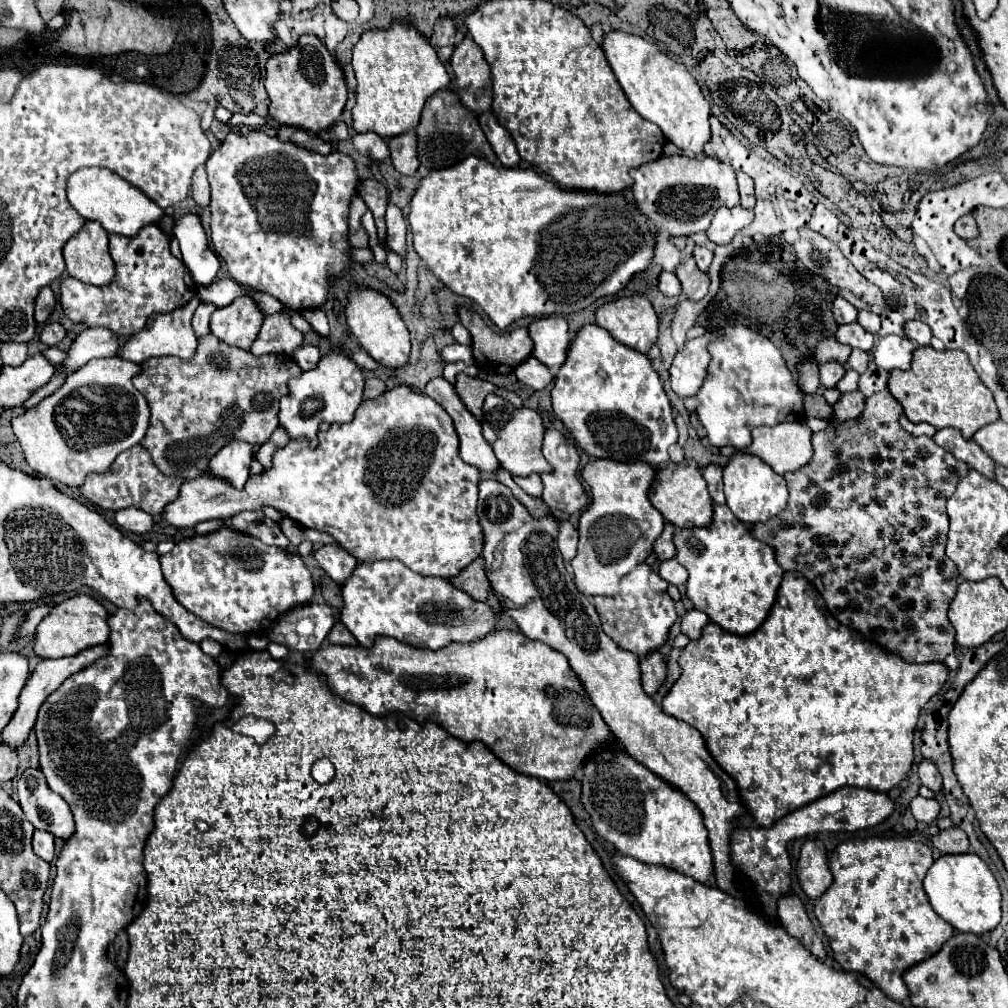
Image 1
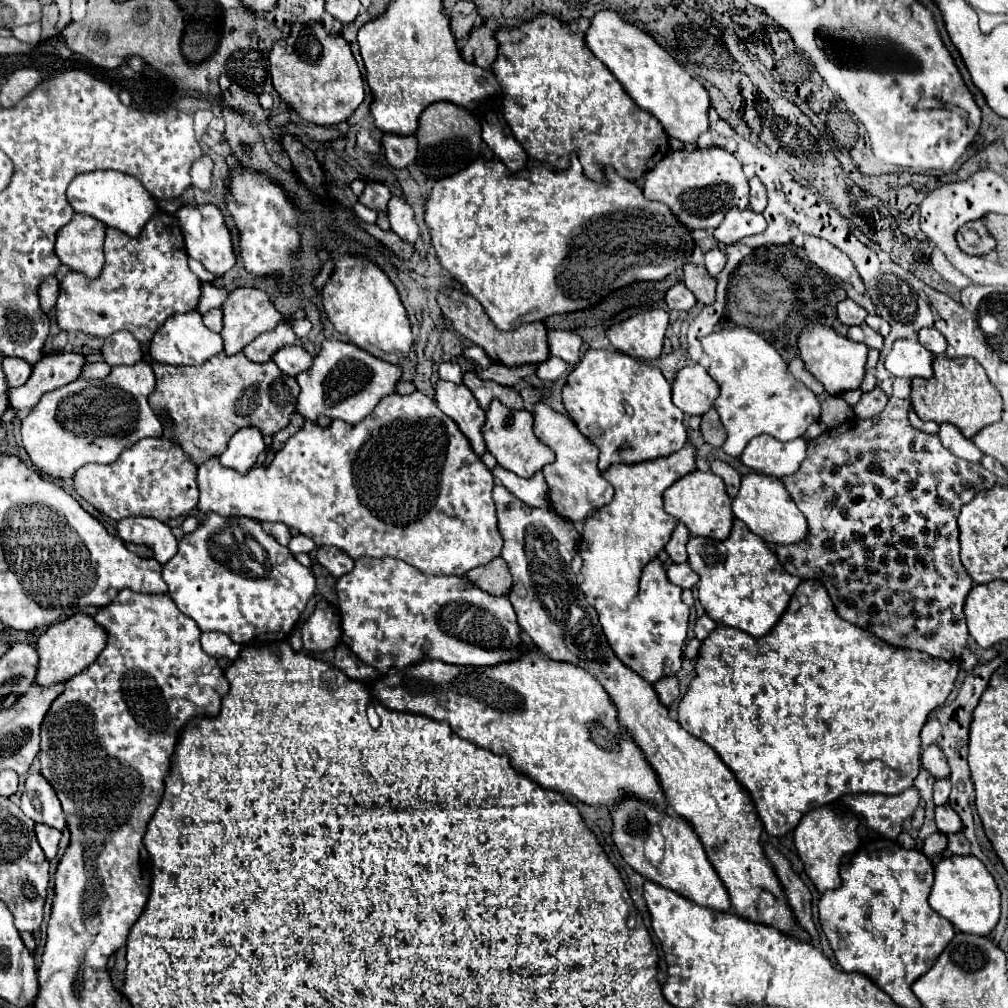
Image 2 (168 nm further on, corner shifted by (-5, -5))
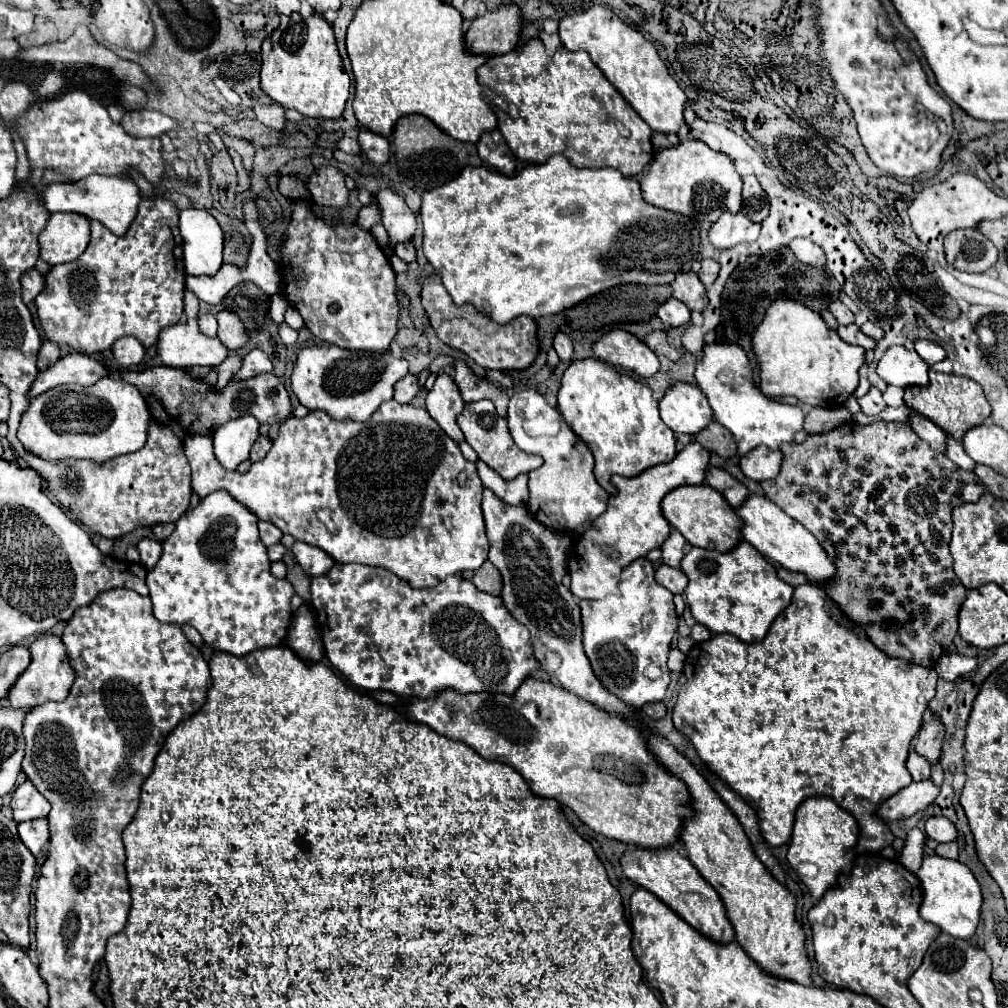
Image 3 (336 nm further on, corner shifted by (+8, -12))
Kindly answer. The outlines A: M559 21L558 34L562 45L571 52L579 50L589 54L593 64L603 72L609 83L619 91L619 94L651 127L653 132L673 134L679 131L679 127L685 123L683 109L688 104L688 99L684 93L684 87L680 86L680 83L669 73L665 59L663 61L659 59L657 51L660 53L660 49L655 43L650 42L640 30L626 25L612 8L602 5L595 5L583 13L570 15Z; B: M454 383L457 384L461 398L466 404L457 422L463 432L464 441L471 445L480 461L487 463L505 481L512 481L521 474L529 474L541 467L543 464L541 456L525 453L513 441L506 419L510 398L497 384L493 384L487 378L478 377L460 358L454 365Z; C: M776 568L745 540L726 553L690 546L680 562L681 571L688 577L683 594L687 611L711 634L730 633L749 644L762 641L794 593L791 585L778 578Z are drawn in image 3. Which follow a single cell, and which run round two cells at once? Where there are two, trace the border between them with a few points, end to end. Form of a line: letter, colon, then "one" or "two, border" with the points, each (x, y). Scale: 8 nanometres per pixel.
A: one
B: two, border (466, 404), (472, 400), (488, 399), (496, 412), (505, 418)
C: one

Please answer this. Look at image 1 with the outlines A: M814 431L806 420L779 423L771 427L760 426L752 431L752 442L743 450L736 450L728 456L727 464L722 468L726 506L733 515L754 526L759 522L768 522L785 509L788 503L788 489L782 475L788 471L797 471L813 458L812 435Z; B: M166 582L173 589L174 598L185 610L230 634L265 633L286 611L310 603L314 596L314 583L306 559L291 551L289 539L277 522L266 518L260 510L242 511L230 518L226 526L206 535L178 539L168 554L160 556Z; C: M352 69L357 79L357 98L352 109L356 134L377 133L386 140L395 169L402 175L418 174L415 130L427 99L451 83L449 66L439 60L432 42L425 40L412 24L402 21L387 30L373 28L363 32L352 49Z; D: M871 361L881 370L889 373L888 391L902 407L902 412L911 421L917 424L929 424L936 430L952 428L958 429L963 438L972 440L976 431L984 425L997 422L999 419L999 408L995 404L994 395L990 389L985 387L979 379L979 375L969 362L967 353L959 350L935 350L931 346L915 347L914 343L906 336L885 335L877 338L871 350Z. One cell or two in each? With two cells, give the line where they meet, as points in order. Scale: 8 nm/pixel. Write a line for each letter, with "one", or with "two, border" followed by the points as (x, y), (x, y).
A: two, border (741, 450), (756, 455), (781, 476)
B: two, border (227, 524), (234, 530), (258, 538), (264, 544), (290, 549)
C: two, border (414, 131), (403, 132), (386, 140)
D: two, border (916, 348), (911, 353), (911, 361), (908, 368), (893, 368), (888, 372)

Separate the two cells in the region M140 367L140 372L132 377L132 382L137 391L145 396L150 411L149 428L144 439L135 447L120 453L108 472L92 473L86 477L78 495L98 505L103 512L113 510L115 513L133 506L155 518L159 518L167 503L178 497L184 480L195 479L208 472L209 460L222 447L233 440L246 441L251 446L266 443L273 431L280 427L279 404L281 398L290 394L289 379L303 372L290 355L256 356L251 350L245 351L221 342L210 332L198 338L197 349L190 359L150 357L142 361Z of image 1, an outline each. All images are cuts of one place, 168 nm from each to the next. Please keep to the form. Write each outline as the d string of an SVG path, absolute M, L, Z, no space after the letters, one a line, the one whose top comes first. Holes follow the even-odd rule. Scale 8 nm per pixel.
M210 332L198 338L197 349L190 359L150 357L142 361L140 367L140 372L132 377L132 382L137 391L145 396L150 411L149 428L140 445L149 452L161 473L181 477L181 480L195 479L208 472L209 460L233 440L246 441L251 446L266 443L273 431L280 427L279 404L281 398L290 394L289 379L303 372L290 355L256 356L251 350L245 351L221 342Z
M138 444L135 447L130 447L128 451L120 453L108 472L104 474L92 473L86 477L85 482L81 484L78 495L98 505L99 508L102 508L103 512L113 510L115 513L121 509L133 506L137 509L142 509L142 511L149 513L149 515L155 518L159 518L165 505L178 497L183 482L184 480L181 480L181 477L167 476L161 473L154 465L151 456L149 456L149 452L142 445Z

